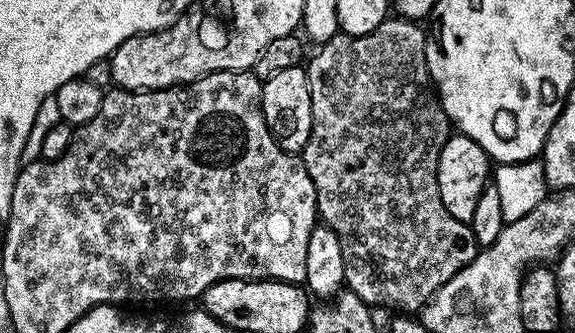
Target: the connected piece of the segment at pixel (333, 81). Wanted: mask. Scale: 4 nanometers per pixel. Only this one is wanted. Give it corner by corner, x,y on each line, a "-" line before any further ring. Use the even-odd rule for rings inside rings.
389,17
363,33
338,33
306,63
312,113
319,117
312,125
312,134
316,138
311,140
311,150
320,151
324,147
328,155
336,155
340,151
341,159
340,168
330,172
325,179
318,169
312,171
319,218
323,226
334,229
342,245
347,290
373,308
397,307
395,310
400,313
416,313
423,309
436,291
450,281
450,277
474,261
478,250
471,226
452,216
446,205
442,205
442,197
438,193
438,157
442,153
442,145
446,145
448,140
450,123
428,75
426,34
420,27
423,26
419,22
410,19
-
360,107
372,107
374,114
384,115
384,135
376,131
374,124
365,125
364,152
361,155
350,140
344,139
342,132
332,131
339,125
340,115
356,115

